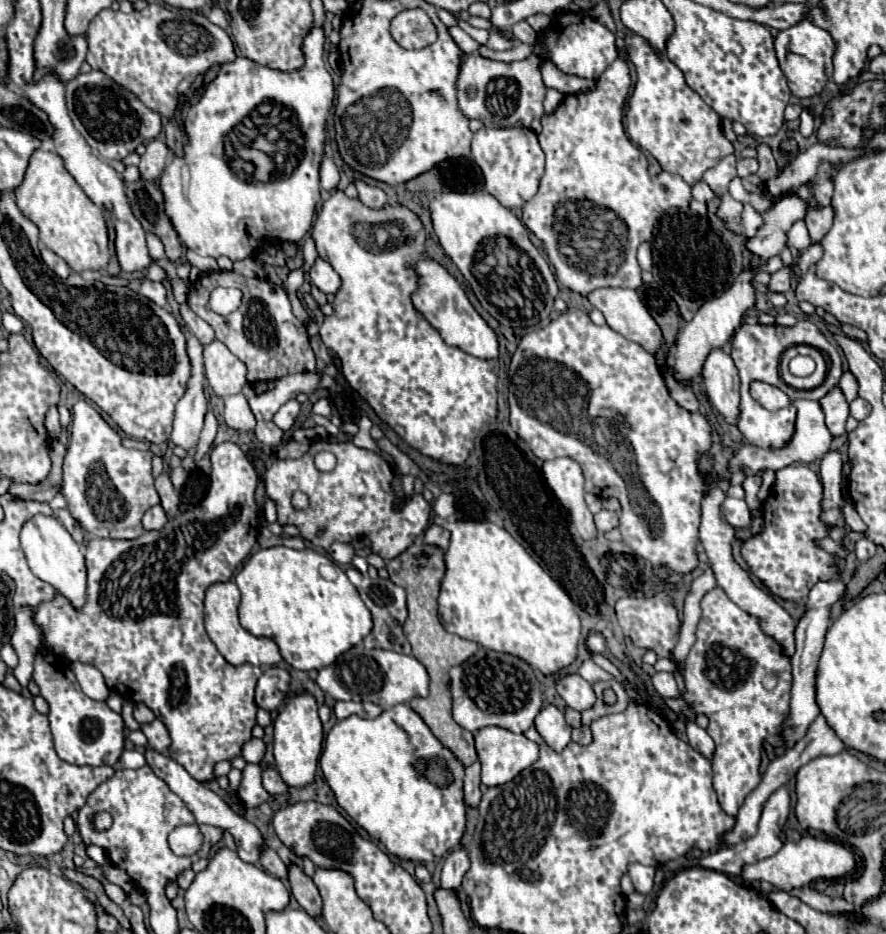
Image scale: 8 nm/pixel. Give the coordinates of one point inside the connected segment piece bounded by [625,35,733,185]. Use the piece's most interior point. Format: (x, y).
(673, 123)

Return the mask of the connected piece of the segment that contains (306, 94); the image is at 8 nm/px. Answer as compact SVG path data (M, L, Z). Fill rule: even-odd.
M313 27L311 33L303 41L305 65L297 73L279 73L269 67L261 67L247 57L237 57L233 63L221 67L219 75L209 83L201 99L189 109L185 119L185 145L183 155L173 155L171 163L165 167L159 187L165 195L165 211L171 217L171 223L187 249L193 249L199 255L219 257L225 255L231 261L241 261L253 257L253 253L265 241L291 241L299 243L305 233L311 229L311 221L315 215L315 205L319 201L319 163L323 157L325 145L325 119L329 107L333 105L333 79L323 63L323 29ZM255 105L269 105L271 115L267 115L269 125L277 129L297 129L295 141L291 141L291 167L283 171L281 177L269 175L263 181L245 181L227 169L227 161L223 161L223 137L255 109Z

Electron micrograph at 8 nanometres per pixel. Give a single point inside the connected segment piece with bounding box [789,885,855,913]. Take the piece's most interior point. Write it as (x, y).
(807, 894)

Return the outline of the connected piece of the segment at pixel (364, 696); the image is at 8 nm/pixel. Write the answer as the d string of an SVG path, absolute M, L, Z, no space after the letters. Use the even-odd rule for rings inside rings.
M355 645L353 649L343 653L333 665L319 669L317 683L333 699L361 699L363 703L377 703L383 709L407 703L415 697L427 697L429 693L429 675L413 655L401 655L385 649L365 649L363 645Z

